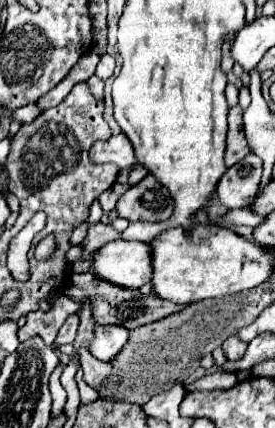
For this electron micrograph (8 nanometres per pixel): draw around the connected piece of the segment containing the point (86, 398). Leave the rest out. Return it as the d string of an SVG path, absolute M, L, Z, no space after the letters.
M81 368L77 371L75 375L75 380L78 385L79 389L79 394L81 398L81 404L88 404L95 402L99 397L98 397L98 392L92 388L89 387L86 382L83 380L83 371Z

